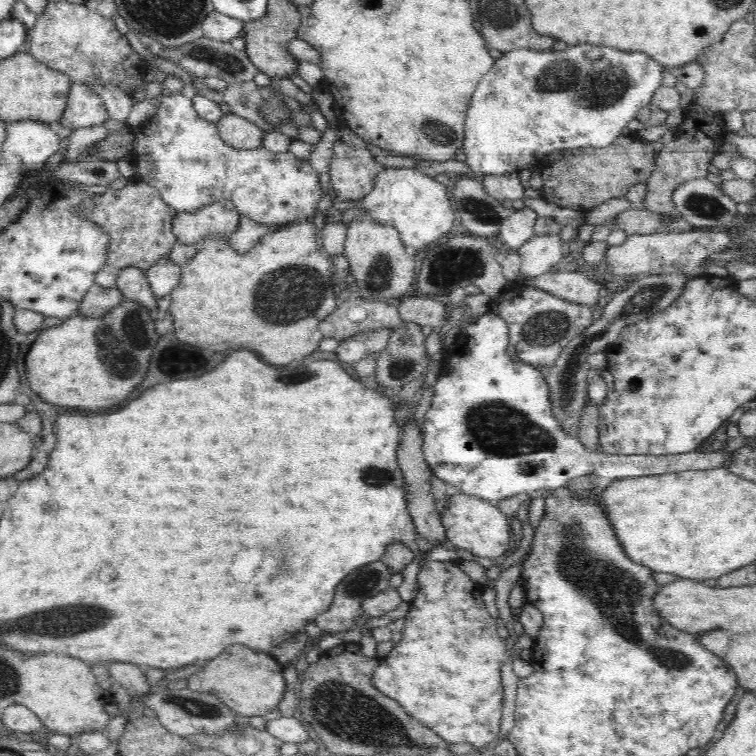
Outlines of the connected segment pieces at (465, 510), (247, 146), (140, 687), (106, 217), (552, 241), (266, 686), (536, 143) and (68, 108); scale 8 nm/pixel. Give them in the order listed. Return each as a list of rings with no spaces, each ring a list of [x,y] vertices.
[[[458,494],[447,498],[448,507],[441,513],[441,521],[446,528],[446,540],[450,540],[458,550],[470,551],[482,559],[499,562],[510,548],[510,525],[506,515],[497,505],[468,495]]]
[[[230,112],[215,122],[219,137],[230,147],[238,150],[250,150],[263,147],[265,131],[252,122]]]
[[[108,662],[104,666],[107,667],[113,681],[120,683],[134,696],[142,694],[146,696],[153,691],[154,687],[145,677],[144,667],[129,662]]]
[[[139,179],[130,180],[122,189],[108,188],[104,194],[93,194],[74,209],[108,234],[106,266],[112,270],[136,267],[145,271],[166,259],[177,243],[172,230],[172,219],[177,210],[166,204],[153,186]]]
[[[535,235],[516,249],[521,256],[521,276],[538,277],[552,270],[562,259],[560,235]]]
[[[232,646],[224,650],[216,660],[206,662],[196,674],[190,675],[187,687],[216,695],[230,710],[244,716],[263,716],[276,709],[285,693],[286,680],[282,677],[283,664],[269,653],[256,652],[248,646]]]
[[[578,44],[578,46],[567,46],[562,52],[548,50],[532,50],[530,48],[522,48],[508,51],[506,56],[502,56],[494,68],[480,80],[472,102],[470,102],[470,110],[466,116],[466,126],[464,126],[464,154],[466,154],[466,164],[468,164],[469,175],[473,175],[481,179],[483,175],[494,174],[502,175],[504,172],[521,171],[524,169],[532,169],[544,164],[548,159],[552,158],[554,151],[571,152],[576,149],[606,147],[612,145],[613,142],[622,135],[624,126],[636,118],[638,110],[643,106],[650,104],[651,98],[655,91],[662,84],[662,72],[664,68],[660,63],[650,58],[642,52],[622,52],[622,50],[614,50],[608,46],[590,46],[590,44]]]
[[[72,82],[64,112],[58,122],[56,122],[55,127],[61,135],[67,135],[77,128],[100,125],[108,119],[109,114],[107,113],[103,100],[98,94],[92,91],[92,87],[84,83]]]

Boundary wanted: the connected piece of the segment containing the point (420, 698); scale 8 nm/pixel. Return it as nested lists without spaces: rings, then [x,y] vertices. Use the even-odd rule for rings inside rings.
[[[427,560],[421,567],[420,572],[417,574],[418,590],[416,597],[409,603],[409,611],[404,617],[404,636],[402,640],[398,642],[392,649],[390,654],[379,660],[379,665],[372,673],[372,684],[376,690],[379,690],[384,696],[388,696],[392,700],[398,702],[400,706],[407,712],[412,718],[420,724],[430,724],[428,728],[444,739],[444,742],[448,744],[471,744],[473,748],[484,748],[488,746],[490,742],[494,742],[499,737],[500,733],[500,718],[502,718],[502,704],[504,704],[504,697],[502,690],[502,680],[500,680],[500,668],[504,666],[504,663],[509,659],[509,642],[503,640],[497,634],[497,627],[494,626],[495,622],[492,620],[492,616],[488,614],[486,604],[482,600],[482,588],[483,586],[476,581],[472,581],[464,571],[462,571],[455,561],[438,561]]]

